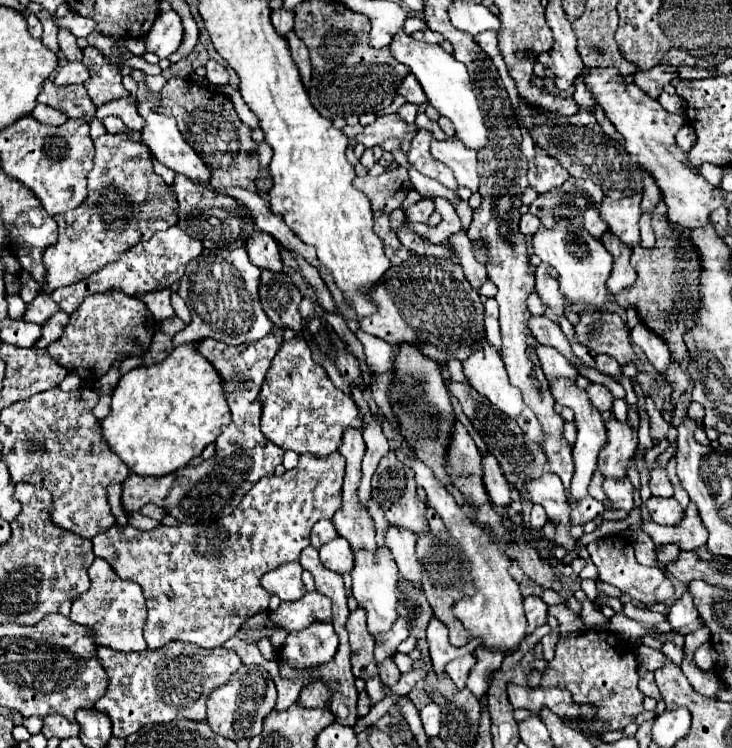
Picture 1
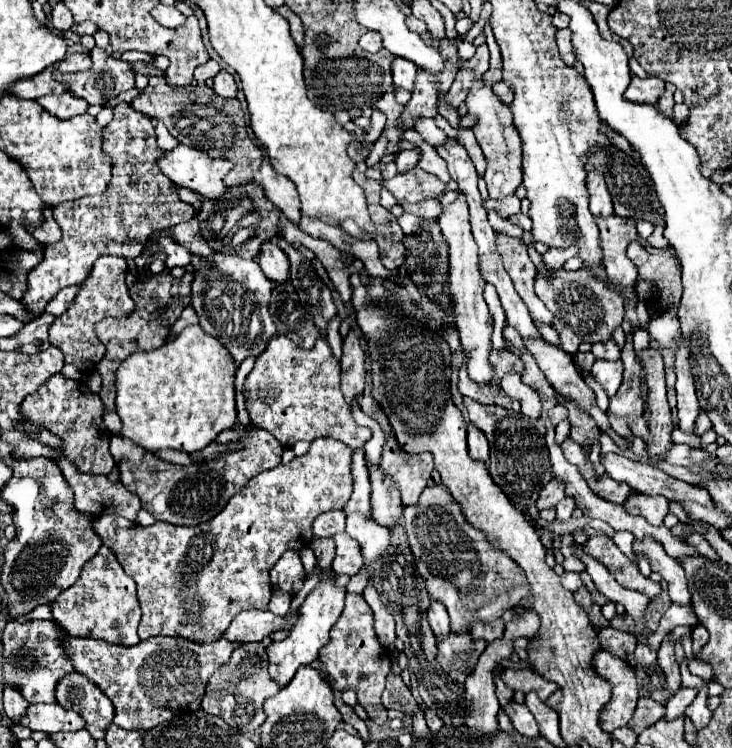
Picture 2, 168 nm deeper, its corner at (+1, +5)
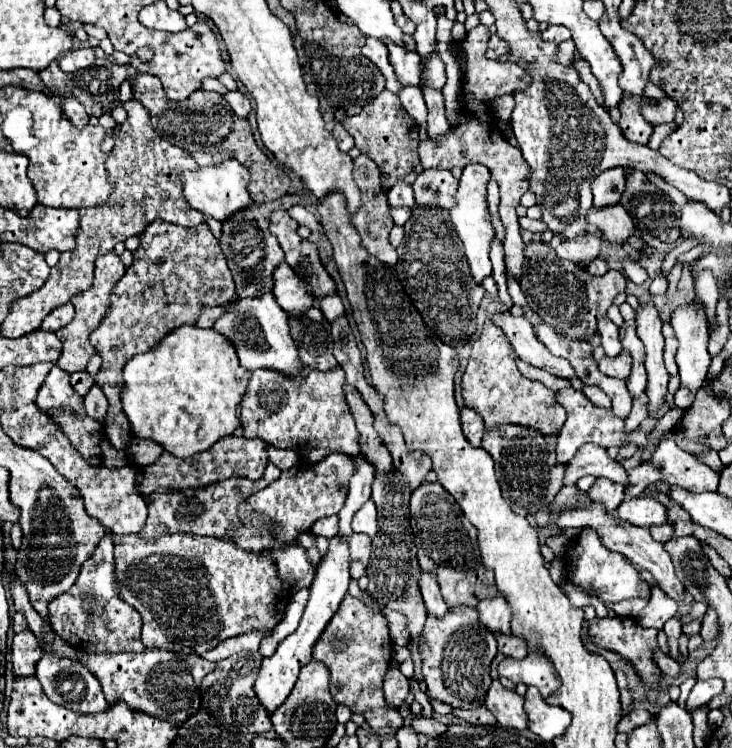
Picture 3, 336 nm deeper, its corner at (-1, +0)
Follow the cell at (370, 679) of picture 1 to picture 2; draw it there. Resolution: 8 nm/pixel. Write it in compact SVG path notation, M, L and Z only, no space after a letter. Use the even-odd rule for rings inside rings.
M345 595L345 609L337 623L331 627L331 641L319 651L319 661L335 681L335 689L355 689L367 715L379 725L387 721L387 709L381 703L381 693L385 689L385 677L391 671L391 657L389 651L377 641L373 631L373 611L363 595Z

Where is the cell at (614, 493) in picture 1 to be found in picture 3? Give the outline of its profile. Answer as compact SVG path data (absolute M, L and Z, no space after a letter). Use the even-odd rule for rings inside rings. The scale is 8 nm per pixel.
M597 478L593 482L593 486L589 488L587 496L591 500L595 500L595 502L603 502L609 512L615 512L615 508L623 502L623 496L625 496L623 490L625 488L623 486L617 486L615 482L609 482L605 478Z

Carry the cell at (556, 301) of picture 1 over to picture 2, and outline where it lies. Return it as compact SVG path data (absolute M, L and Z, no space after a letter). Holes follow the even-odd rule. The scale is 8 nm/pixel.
M571 245L567 249L549 249L545 255L543 255L543 263L551 269L551 271L559 271L561 265L569 259L569 257L575 257L577 255L577 247Z

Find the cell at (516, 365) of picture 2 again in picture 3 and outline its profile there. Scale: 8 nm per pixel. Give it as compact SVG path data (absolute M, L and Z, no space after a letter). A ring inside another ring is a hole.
M485 320L481 336L471 348L471 358L463 374L461 388L465 406L473 406L473 410L483 416L487 430L497 430L497 426L503 424L517 424L543 432L545 436L559 436L561 426L565 424L565 408L555 402L555 392L541 382L527 380L519 372L515 352L511 350L501 328L493 326L491 320Z

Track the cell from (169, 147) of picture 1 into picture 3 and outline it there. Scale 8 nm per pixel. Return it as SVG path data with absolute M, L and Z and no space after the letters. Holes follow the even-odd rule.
M235 158L223 162L221 166L207 166L195 172L183 172L183 192L189 206L219 222L233 218L237 210L245 210L245 206L253 202L249 196L247 184L249 184L249 170L239 162L235 162Z

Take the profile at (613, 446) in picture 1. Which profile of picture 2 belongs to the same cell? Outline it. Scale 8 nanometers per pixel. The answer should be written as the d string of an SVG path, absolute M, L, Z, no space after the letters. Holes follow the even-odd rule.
M629 339L621 351L621 361L625 365L623 385L619 387L619 393L611 399L609 413L613 413L615 417L621 417L623 421L629 421L629 419L643 415L643 399L641 399L641 387L639 387L641 367L635 359L633 341L629 341Z

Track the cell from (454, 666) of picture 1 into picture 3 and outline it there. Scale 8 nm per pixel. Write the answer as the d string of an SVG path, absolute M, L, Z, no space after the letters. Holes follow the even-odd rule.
M457 606L445 612L445 618L433 618L427 614L425 628L421 632L421 660L423 678L427 682L427 696L435 698L451 708L477 710L485 702L485 694L491 686L489 666L497 654L497 640L493 632L481 624L479 612L473 606Z

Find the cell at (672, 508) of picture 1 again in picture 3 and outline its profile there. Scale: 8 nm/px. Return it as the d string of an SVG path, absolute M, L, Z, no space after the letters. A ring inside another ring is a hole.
M649 496L625 498L617 508L617 516L623 518L625 522L631 522L635 526L645 526L645 528L667 522L665 506L661 506L661 502Z

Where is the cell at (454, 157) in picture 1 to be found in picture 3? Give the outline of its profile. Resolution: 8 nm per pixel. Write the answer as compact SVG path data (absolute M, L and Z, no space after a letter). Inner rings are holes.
M403 86L399 92L399 100L403 108L409 112L409 116L423 126L427 122L427 106L423 100L423 92L419 86Z

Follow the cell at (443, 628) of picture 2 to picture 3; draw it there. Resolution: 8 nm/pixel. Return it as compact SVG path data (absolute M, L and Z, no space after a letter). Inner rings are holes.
M421 570L421 580L419 582L421 582L421 594L423 594L423 600L425 600L427 612L441 618L447 612L447 604L441 596L439 586L437 586L437 576Z

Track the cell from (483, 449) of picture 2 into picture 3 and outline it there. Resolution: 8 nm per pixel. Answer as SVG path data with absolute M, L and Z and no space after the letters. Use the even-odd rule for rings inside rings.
M463 406L461 408L461 426L465 432L465 438L473 444L473 446L481 446L481 438L483 438L483 418L479 414L475 414L473 408Z

